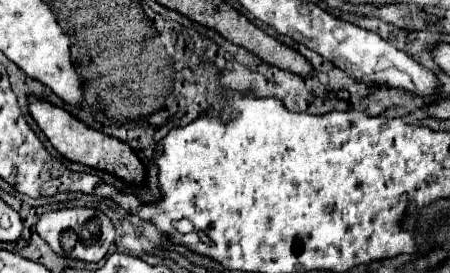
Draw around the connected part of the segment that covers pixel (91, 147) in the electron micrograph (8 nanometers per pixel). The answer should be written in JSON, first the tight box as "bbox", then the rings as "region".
{"bbox":[28,97,144,183],"region":[[[28,97],[28,109],[30,115],[34,117],[34,121],[38,123],[38,127],[42,129],[42,133],[50,139],[52,147],[68,161],[76,161],[88,167],[96,167],[96,169],[104,169],[108,173],[118,175],[120,179],[128,181],[128,183],[142,183],[144,181],[144,165],[140,163],[140,159],[134,155],[134,151],[120,139],[108,137],[102,131],[96,131],[88,125],[84,125],[80,119],[76,119],[74,115],[70,115],[68,111],[42,101],[38,97]]]}

